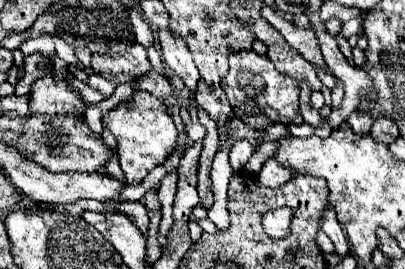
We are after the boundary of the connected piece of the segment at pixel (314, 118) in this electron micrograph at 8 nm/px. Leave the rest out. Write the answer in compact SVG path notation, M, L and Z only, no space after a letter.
M301 85L299 111L301 111L301 115L303 115L303 121L309 123L309 125L313 125L313 127L321 127L323 123L327 123L327 119L321 117L321 113L319 113L315 107L311 107L309 97L311 97L311 89L309 89L309 85Z

